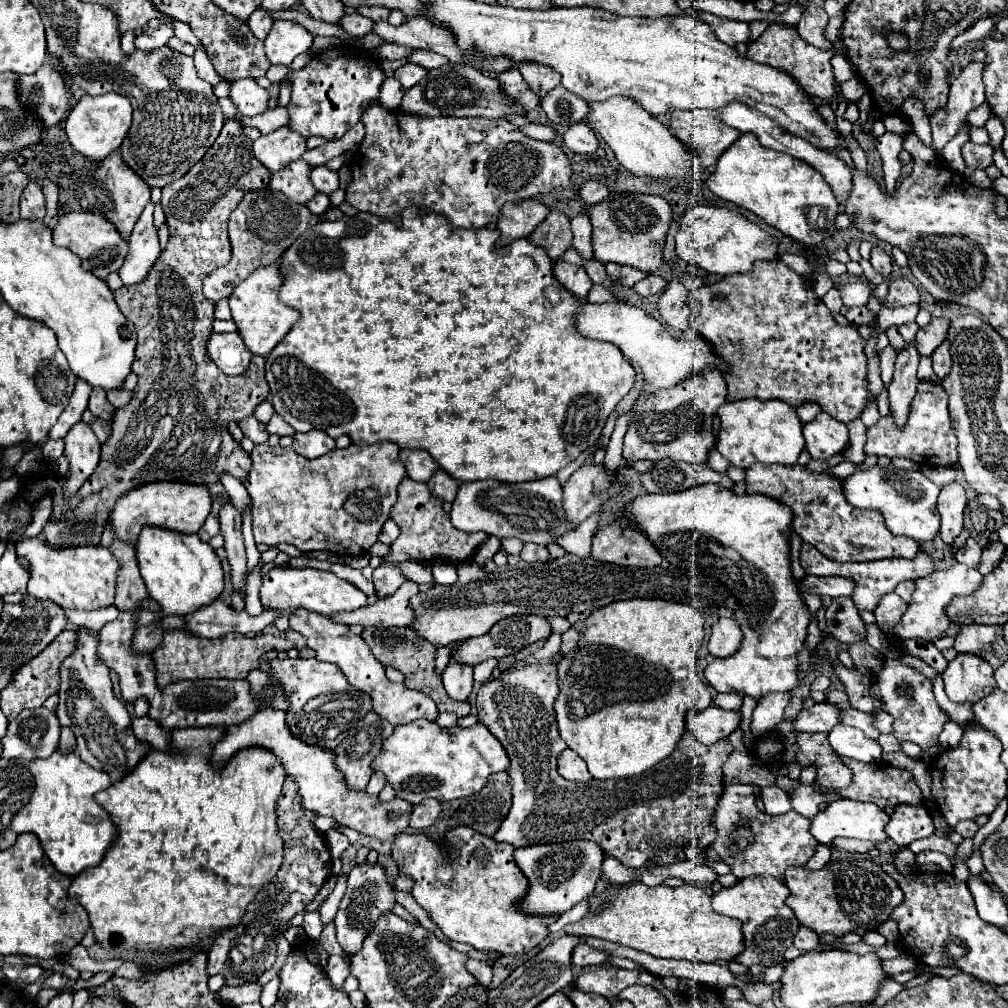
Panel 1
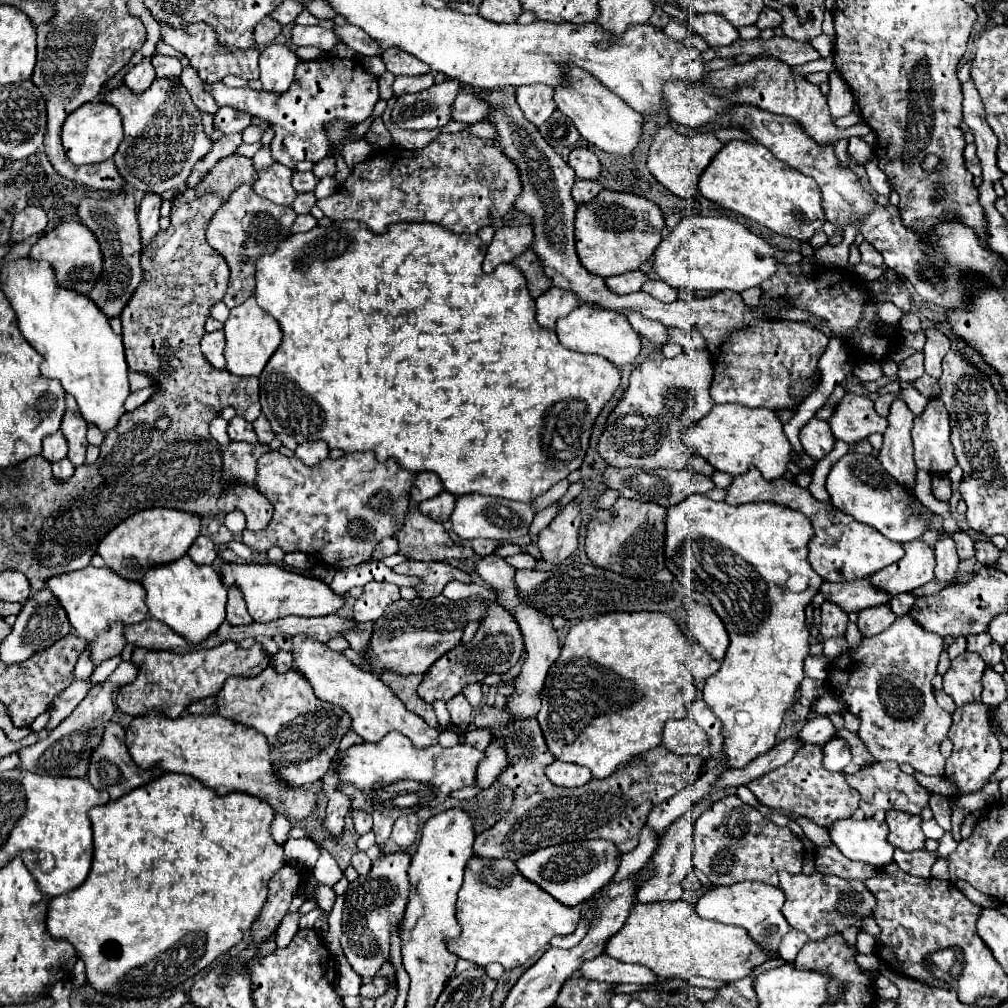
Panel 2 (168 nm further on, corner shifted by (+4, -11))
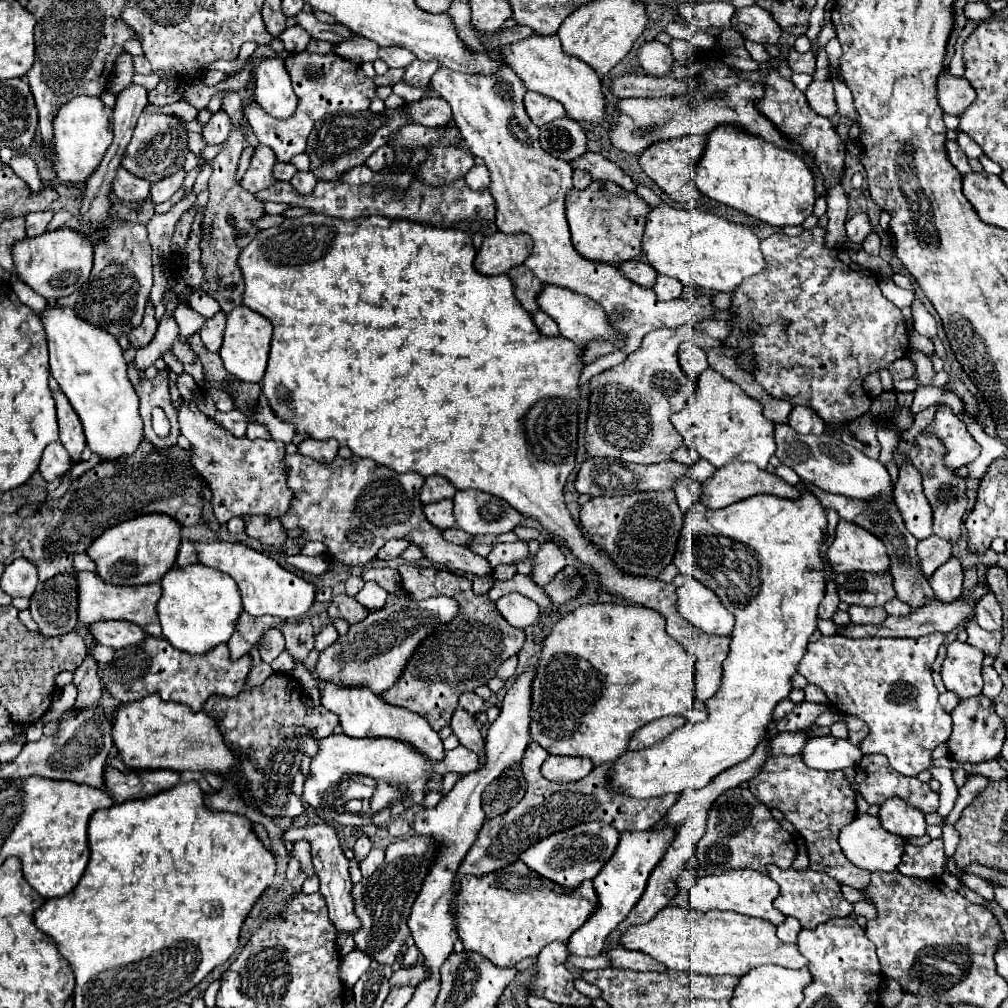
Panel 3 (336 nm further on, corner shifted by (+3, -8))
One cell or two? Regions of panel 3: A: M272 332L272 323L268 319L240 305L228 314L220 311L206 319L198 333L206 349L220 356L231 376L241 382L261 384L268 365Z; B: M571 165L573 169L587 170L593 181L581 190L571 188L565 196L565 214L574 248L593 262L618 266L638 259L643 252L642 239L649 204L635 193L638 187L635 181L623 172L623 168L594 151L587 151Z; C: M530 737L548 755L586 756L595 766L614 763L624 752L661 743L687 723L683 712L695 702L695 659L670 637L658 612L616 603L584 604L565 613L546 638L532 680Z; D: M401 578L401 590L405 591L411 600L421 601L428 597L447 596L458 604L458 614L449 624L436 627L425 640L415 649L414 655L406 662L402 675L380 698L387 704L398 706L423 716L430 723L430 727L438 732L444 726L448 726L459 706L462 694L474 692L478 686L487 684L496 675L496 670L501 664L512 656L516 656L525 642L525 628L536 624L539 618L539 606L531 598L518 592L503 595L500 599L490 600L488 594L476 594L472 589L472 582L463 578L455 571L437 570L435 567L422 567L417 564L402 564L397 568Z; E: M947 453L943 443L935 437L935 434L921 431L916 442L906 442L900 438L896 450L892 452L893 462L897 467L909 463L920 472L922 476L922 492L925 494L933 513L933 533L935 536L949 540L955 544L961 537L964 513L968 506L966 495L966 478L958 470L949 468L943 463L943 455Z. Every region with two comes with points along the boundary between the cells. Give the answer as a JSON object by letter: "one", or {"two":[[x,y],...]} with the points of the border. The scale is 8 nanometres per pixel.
{"A":{"two":[[227,314],[223,333],[218,352]]},"B":{"two":[[593,181],[613,181],[625,189],[634,191]]},"C":{"two":[[682,715],[675,714],[658,717],[641,725],[629,737],[626,746],[627,750]]},"D":{"two":[[495,602],[497,611],[505,619],[512,625],[524,629]]},"E":"one"}

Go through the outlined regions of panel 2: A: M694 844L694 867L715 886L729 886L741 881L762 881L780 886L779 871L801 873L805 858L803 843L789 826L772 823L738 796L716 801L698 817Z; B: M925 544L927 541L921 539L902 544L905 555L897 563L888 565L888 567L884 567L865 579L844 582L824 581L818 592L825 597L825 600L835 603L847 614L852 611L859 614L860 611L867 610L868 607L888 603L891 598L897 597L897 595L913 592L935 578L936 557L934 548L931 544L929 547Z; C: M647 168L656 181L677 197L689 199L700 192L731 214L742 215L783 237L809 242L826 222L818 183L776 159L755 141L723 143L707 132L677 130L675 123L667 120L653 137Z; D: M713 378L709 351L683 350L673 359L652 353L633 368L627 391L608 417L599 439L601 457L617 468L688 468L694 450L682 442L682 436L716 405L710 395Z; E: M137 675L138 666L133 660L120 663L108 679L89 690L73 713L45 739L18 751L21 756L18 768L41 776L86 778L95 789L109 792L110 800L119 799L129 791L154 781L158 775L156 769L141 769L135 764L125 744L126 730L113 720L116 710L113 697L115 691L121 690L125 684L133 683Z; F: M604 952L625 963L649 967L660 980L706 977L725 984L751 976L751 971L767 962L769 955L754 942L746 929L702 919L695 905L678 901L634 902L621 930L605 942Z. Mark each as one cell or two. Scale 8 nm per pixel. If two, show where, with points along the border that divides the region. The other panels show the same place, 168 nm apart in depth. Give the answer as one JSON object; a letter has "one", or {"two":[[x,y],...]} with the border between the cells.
{"A":"one","B":{"two":[[868,577],[868,580],[874,586],[883,590],[891,597]]},"C":{"two":[[726,143],[702,171],[697,181],[698,191]]},"D":"one","E":{"two":[[112,721],[105,726],[99,743],[91,752],[85,774],[86,777]]},"F":"one"}

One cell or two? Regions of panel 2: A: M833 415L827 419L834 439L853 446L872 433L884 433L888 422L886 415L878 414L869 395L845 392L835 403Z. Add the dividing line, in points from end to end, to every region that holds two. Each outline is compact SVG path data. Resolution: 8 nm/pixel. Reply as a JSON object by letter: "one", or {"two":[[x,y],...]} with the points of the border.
{"A":"one"}

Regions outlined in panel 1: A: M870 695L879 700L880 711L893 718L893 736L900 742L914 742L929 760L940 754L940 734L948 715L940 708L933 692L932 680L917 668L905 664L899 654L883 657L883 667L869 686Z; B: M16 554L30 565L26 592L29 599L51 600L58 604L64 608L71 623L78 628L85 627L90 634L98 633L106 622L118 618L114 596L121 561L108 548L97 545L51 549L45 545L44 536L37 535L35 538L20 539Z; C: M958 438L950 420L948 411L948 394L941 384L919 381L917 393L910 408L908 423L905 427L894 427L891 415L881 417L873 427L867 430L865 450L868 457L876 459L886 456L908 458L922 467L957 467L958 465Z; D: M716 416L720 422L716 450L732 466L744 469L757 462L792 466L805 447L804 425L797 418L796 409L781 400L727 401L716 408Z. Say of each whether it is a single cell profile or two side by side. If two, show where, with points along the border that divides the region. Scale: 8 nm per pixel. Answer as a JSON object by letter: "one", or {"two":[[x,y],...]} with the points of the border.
{"A":"one","B":{"two":[[113,605],[93,608],[91,610],[69,608],[66,611]]},"C":"one","D":"one"}

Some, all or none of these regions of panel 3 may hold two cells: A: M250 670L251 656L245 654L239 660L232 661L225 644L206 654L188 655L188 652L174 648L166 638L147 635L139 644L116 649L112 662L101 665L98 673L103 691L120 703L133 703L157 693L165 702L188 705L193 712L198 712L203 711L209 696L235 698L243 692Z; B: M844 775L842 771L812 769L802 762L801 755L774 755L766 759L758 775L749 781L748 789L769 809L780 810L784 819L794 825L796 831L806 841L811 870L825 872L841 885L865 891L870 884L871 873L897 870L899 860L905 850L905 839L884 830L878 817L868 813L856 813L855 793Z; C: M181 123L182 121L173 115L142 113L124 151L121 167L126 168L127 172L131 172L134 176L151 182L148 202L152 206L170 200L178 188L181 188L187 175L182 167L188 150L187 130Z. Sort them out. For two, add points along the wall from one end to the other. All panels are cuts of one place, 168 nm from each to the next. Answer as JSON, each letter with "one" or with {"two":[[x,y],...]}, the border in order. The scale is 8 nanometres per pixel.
{"A":"one","B":{"two":[[857,814],[839,831],[838,842],[841,851],[850,861],[857,867],[871,872]]},"C":{"two":[[182,170],[178,170],[168,177],[151,183]]}}

